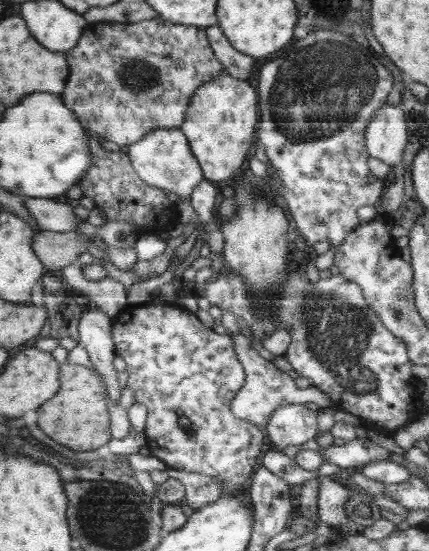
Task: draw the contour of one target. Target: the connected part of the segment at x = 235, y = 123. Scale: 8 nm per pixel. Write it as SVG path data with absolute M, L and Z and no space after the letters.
M226 69L195 93L180 129L187 135L191 151L202 165L208 181L226 180L244 164L254 144L254 126L258 124L256 106L259 106L258 96L248 80L230 76Z

